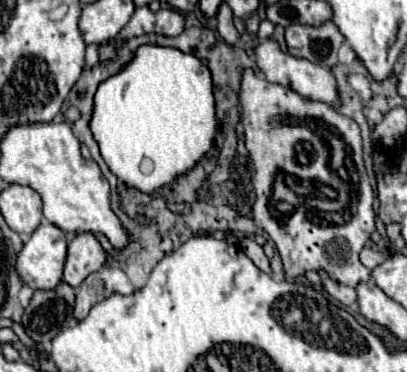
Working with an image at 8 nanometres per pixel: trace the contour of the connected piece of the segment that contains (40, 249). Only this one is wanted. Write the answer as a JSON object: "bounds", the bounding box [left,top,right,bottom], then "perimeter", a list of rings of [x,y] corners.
{"bounds":[16,222,66,290],"perimeter":[[[42,222],[18,254],[16,270],[32,290],[56,288],[66,262],[66,232],[50,222]]]}

